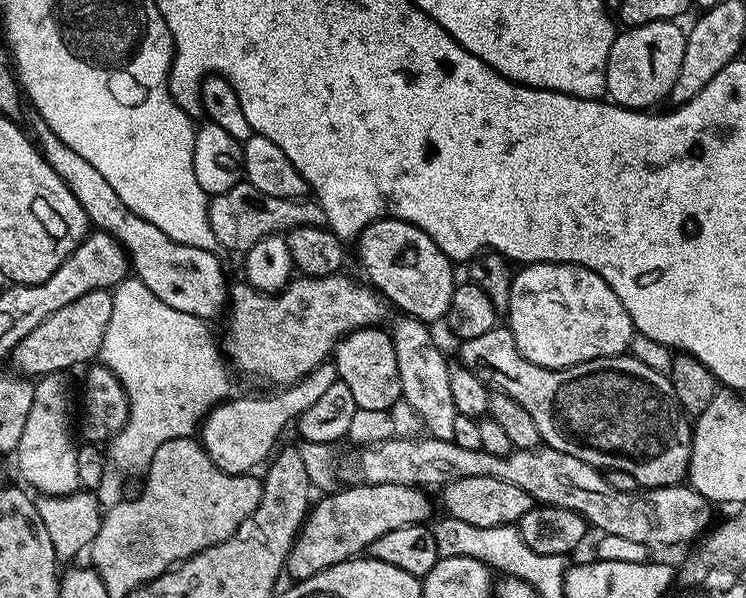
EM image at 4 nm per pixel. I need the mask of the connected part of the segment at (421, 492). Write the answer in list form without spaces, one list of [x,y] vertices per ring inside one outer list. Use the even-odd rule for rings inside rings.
[[[356,482],[353,488],[344,486],[321,495],[321,500],[311,505],[304,525],[292,543],[286,565],[287,575],[292,575],[293,581],[305,580],[338,562],[367,553],[369,546],[390,530],[431,521],[432,500],[428,496],[431,495],[425,489],[414,486],[363,482]]]

